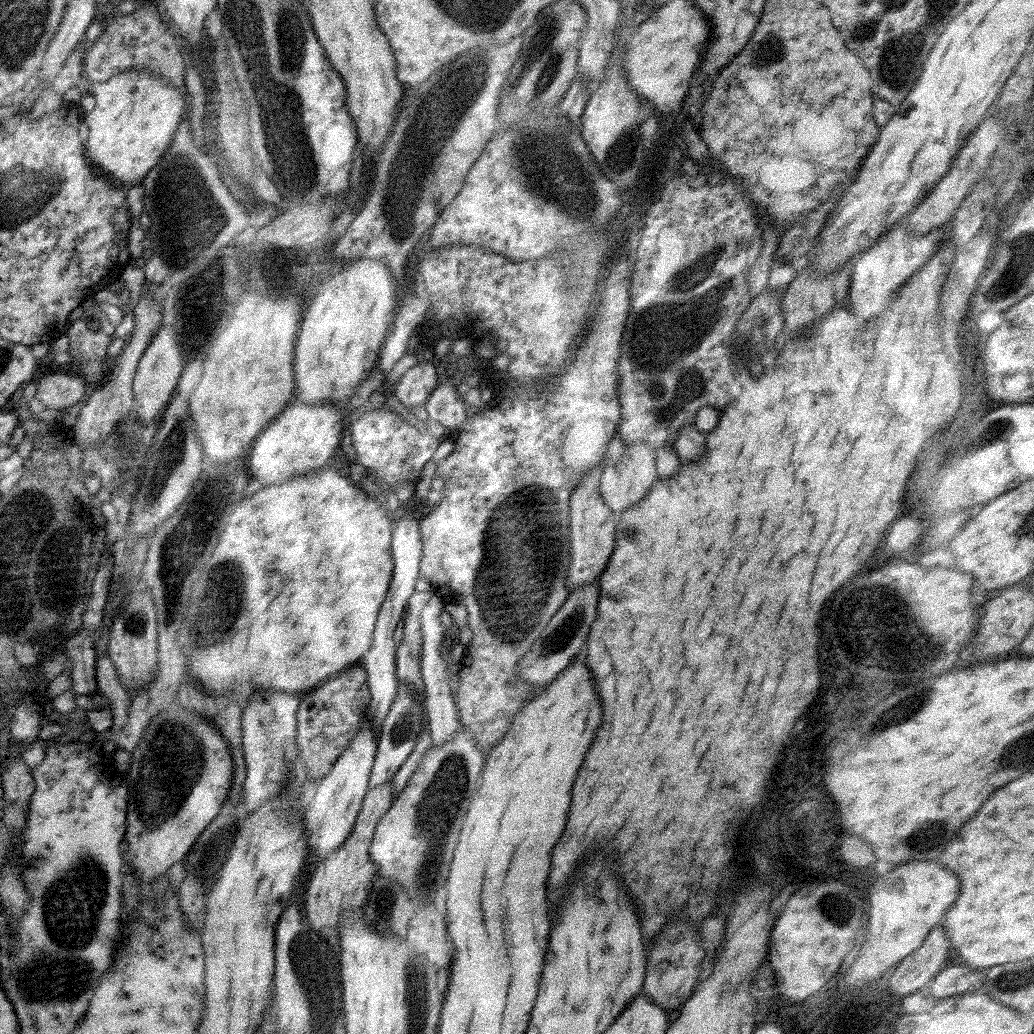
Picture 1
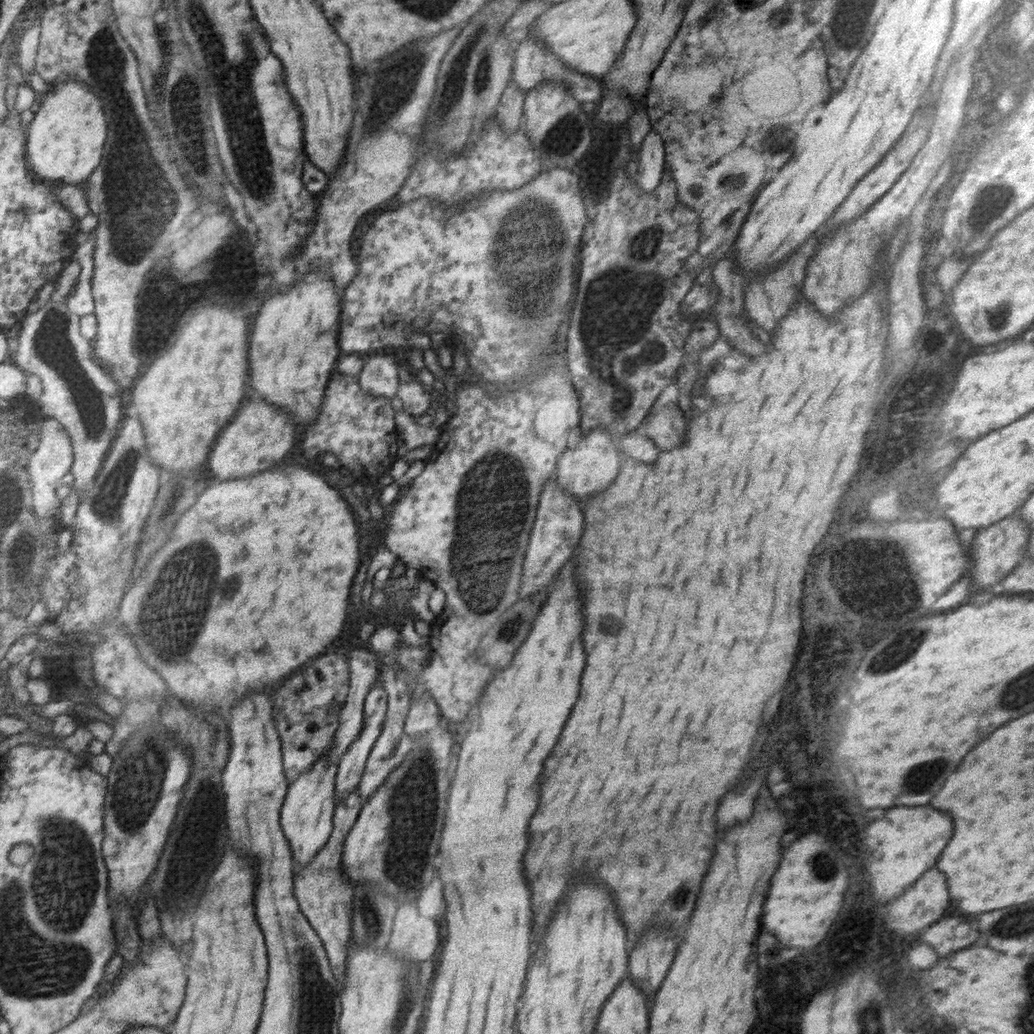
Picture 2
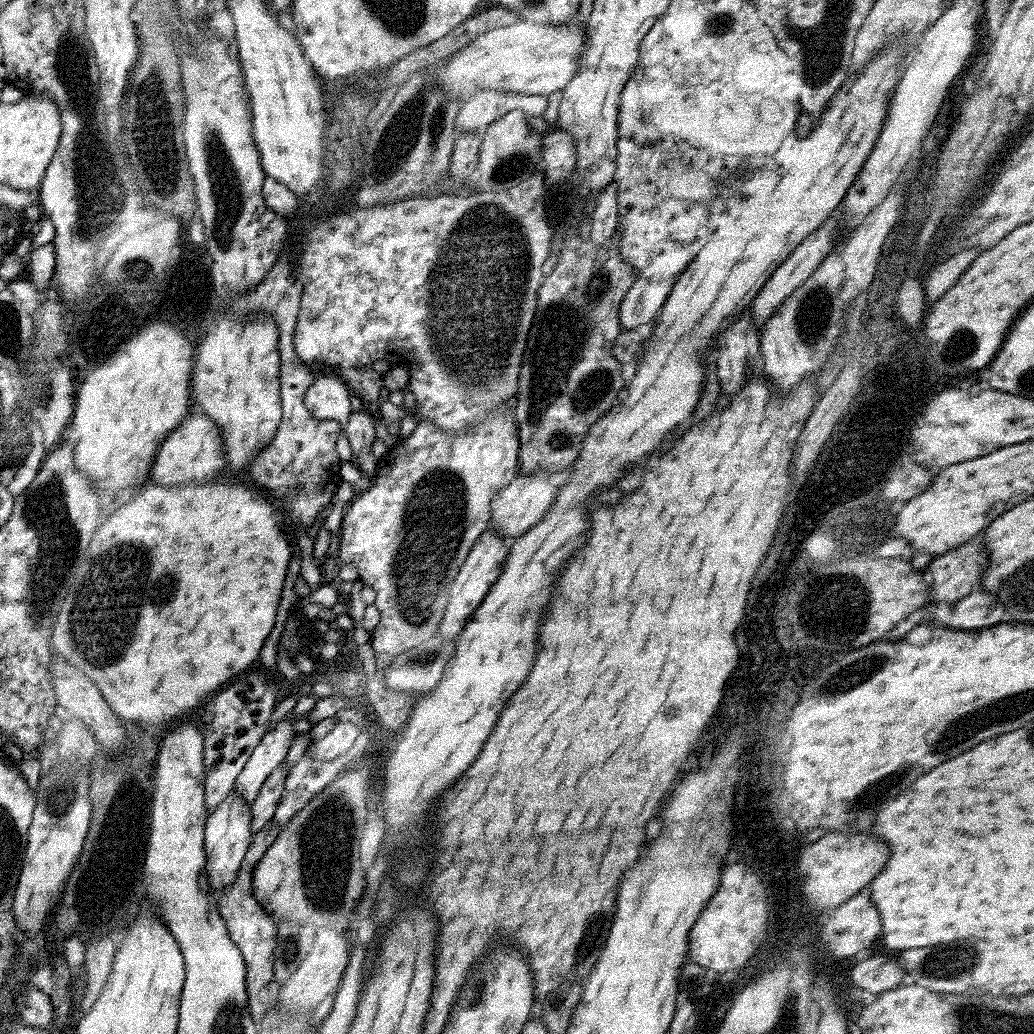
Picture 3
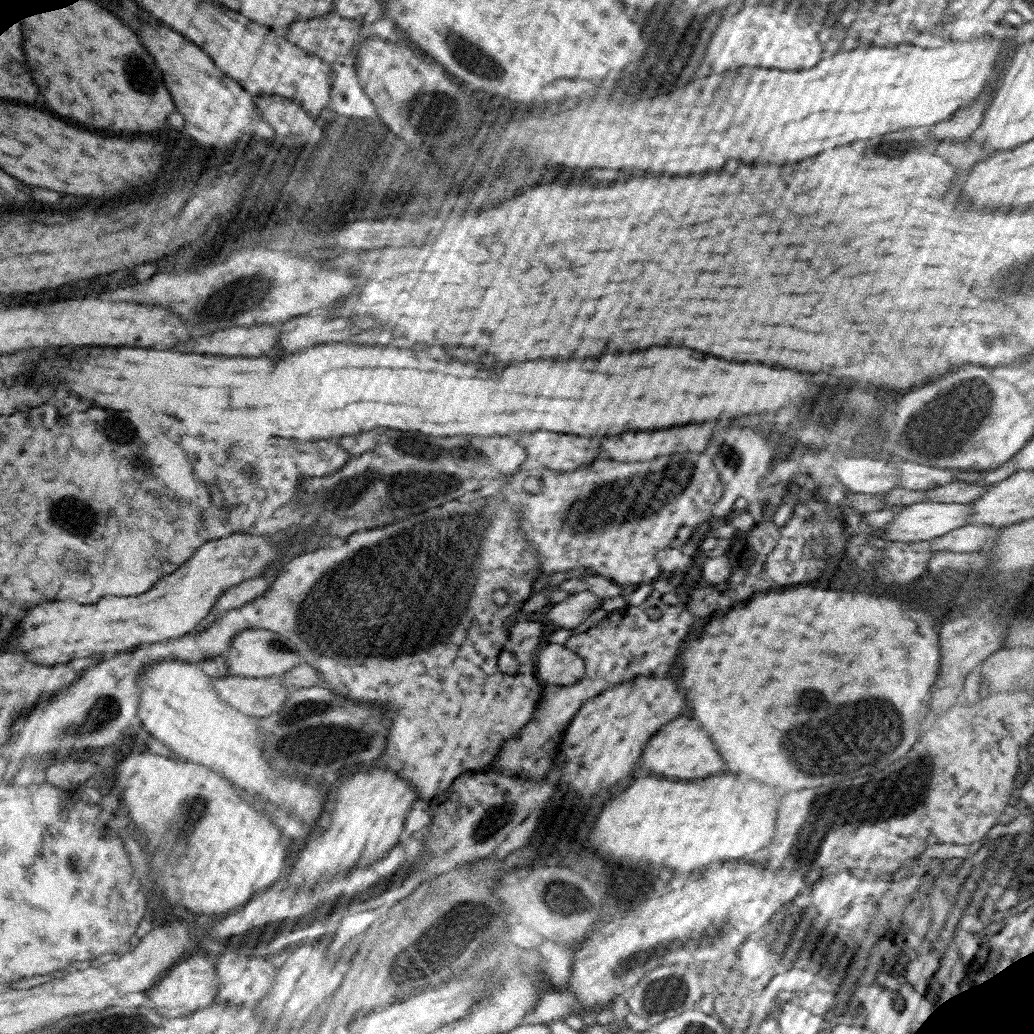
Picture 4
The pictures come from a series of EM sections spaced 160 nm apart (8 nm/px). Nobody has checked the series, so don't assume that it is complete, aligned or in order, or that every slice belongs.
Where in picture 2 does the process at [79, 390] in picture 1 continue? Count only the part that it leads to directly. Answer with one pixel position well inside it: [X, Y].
[6, 382]

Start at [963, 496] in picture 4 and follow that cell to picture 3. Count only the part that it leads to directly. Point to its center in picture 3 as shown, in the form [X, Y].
[264, 810]

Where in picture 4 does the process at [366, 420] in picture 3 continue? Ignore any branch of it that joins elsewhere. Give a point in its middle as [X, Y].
[571, 612]

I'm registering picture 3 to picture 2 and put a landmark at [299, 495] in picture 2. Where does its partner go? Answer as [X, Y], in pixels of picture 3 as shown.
[240, 495]

